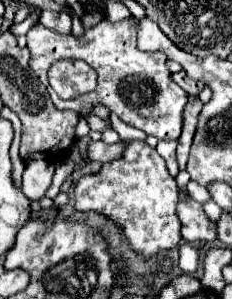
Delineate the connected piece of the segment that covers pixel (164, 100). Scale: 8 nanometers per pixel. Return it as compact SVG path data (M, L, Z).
M124 19L118 23L100 21L92 29L84 33L82 39L76 39L74 35L58 35L44 25L36 25L28 31L28 49L32 53L30 67L34 67L34 73L40 77L42 85L50 89L48 85L48 69L54 61L60 59L82 59L98 73L98 87L86 95L80 95L76 99L60 99L56 91L48 91L54 105L58 109L78 111L78 115L88 115L92 111L92 105L102 103L110 111L114 111L124 123L142 129L146 135L154 135L158 139L178 139L182 133L182 111L188 103L188 93L178 87L170 71L166 67L166 55L162 53L148 53L140 51L136 45L138 37L136 21Z

